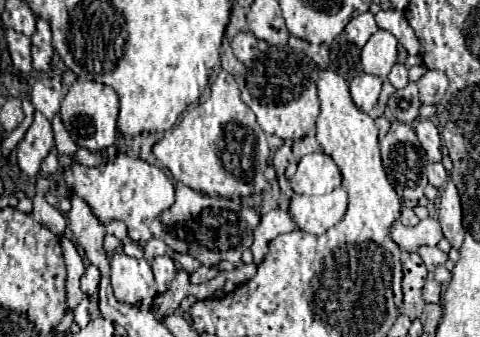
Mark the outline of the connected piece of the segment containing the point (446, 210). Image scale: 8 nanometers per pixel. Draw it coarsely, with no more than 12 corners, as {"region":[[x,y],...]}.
{"region":[[452,180],[440,194],[438,214],[444,238],[460,250],[462,206]]}

